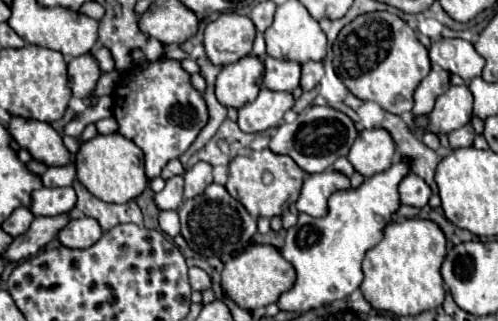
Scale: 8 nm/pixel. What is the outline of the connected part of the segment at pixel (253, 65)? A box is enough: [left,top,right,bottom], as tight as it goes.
[215,55,263,107]

